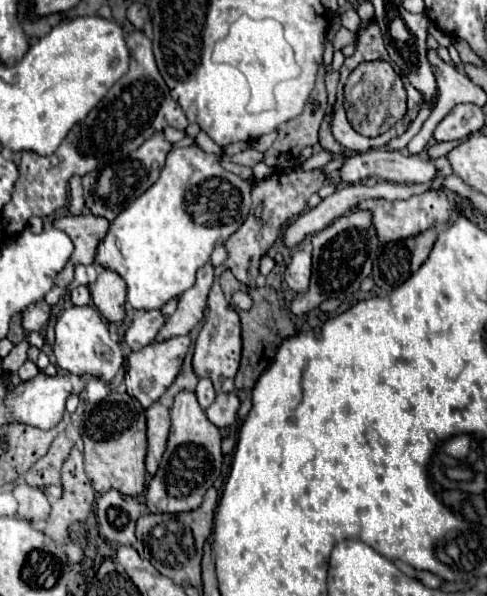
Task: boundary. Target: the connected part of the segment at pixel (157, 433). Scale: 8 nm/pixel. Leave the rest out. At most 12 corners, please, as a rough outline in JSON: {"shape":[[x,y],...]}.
{"shape":[[147,409],[147,471],[155,475],[169,435],[169,409]]}

